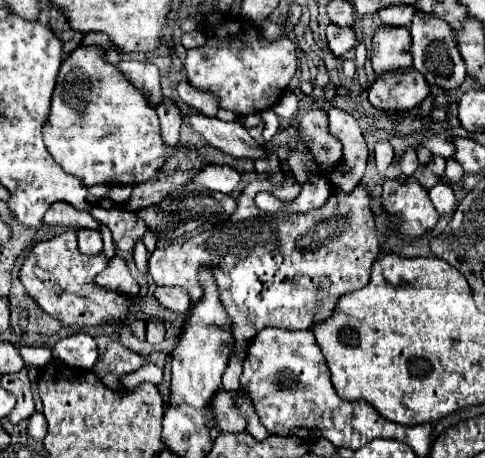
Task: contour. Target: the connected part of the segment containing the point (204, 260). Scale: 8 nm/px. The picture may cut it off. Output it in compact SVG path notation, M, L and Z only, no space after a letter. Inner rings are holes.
M265 178L253 180L241 190L237 208L225 224L211 232L197 234L183 244L155 250L149 256L149 272L157 286L181 286L187 290L191 302L197 304L203 296L197 280L199 266L213 268L219 286L219 300L231 320L231 334L237 350L229 358L229 366L223 374L223 390L233 394L237 410L247 418L247 432L255 440L265 440L271 434L257 420L253 402L245 396L245 390L239 384L243 372L241 362L257 334L253 328L263 330L269 326L281 326L289 330L307 330L315 322L329 318L343 294L359 290L369 282L381 238L375 230L369 208L369 190L365 190L363 184L351 194L333 190L325 206L295 216L283 212L263 214L253 202L259 192L271 192L279 200L291 202L301 192L301 184L293 178L285 178L279 186Z

